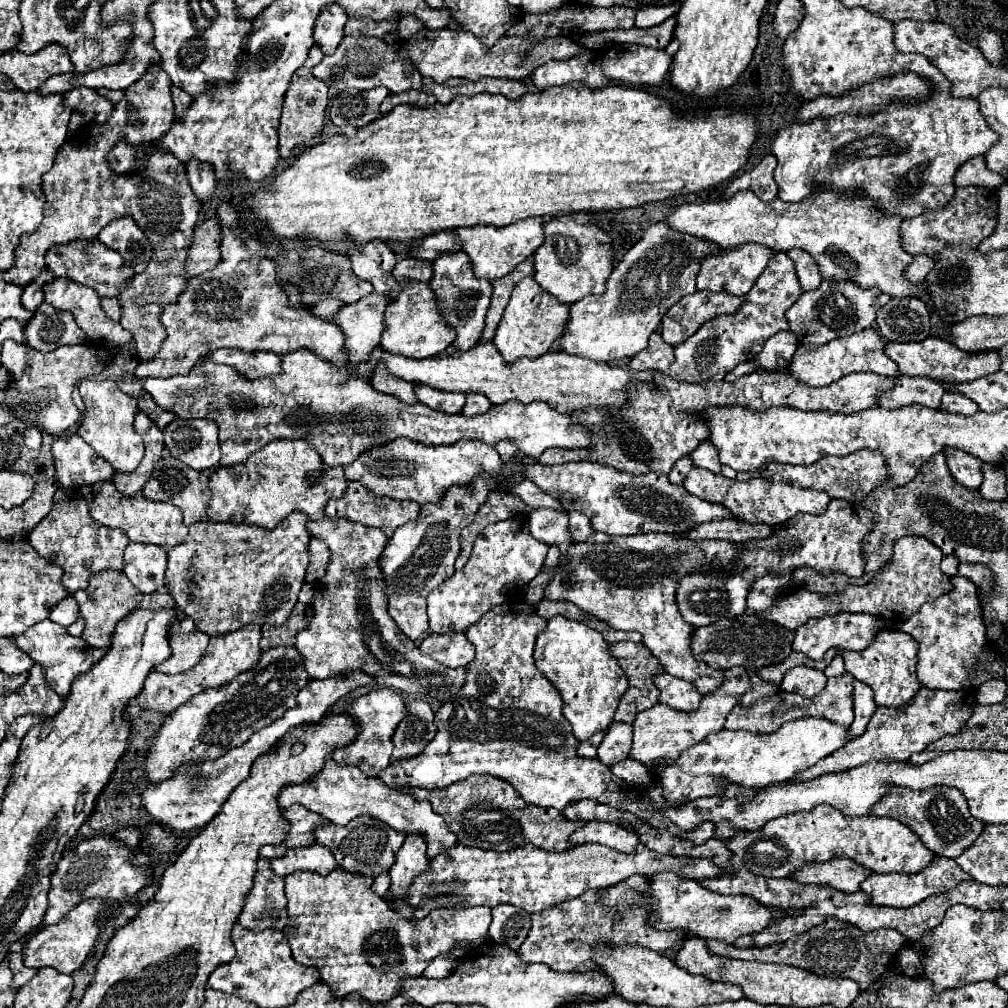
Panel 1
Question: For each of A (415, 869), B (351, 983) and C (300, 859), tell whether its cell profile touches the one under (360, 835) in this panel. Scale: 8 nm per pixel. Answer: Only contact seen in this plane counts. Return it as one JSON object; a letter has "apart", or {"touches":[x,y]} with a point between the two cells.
{"A":{"touches":[396,853]},"B":{"touches":[354,873]},"C":{"touches":[329,850]}}

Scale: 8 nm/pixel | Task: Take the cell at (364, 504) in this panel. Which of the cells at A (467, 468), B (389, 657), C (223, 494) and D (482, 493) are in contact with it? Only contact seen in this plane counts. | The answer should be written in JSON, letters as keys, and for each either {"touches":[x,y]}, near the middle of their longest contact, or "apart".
{"A":{"touches":[384,495]},"B":{"touches":[359,522]},"C":{"touches":[335,497]},"D":{"touches":[406,522]}}

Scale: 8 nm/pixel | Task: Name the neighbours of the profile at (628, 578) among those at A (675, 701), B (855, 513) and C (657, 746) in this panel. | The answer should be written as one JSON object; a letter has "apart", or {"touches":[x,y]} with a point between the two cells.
{"A":{"touches":[685,679]},"B":{"touches":[693,571]},"C":{"touches":[719,687]}}

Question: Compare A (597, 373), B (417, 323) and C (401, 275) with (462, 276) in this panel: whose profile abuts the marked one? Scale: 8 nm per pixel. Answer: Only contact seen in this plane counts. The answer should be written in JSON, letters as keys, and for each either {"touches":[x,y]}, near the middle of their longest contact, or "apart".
{"A":{"touches":[463,351]},"B":{"touches":[441,313]},"C":{"touches":[432,272]}}

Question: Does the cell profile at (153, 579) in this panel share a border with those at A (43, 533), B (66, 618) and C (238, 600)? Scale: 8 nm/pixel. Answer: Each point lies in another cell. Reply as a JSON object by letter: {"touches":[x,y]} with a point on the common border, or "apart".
{"A":{"touches":[123,555]},"B":"apart","C":{"touches":[165,569]}}

